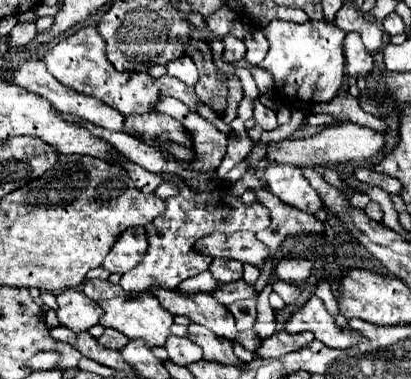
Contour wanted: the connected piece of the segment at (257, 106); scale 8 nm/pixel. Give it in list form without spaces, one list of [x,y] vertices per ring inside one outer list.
[[[253,101],[253,119],[263,129],[275,129],[277,127],[277,119],[275,119],[273,109],[267,109],[261,101]]]

